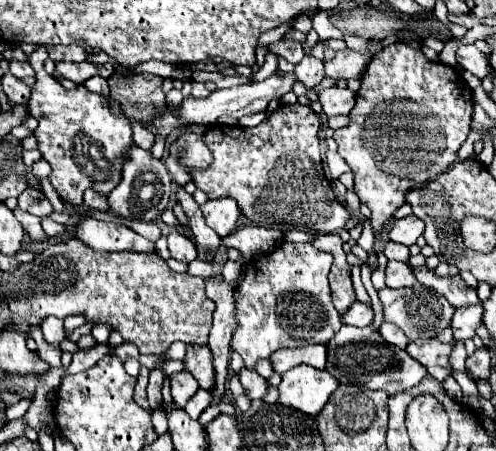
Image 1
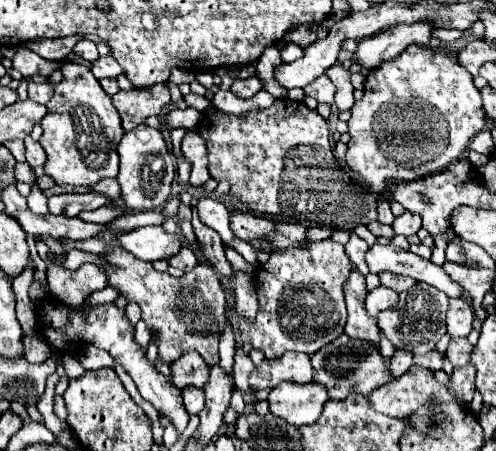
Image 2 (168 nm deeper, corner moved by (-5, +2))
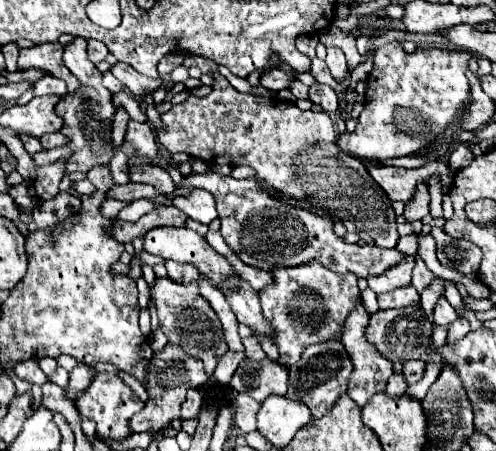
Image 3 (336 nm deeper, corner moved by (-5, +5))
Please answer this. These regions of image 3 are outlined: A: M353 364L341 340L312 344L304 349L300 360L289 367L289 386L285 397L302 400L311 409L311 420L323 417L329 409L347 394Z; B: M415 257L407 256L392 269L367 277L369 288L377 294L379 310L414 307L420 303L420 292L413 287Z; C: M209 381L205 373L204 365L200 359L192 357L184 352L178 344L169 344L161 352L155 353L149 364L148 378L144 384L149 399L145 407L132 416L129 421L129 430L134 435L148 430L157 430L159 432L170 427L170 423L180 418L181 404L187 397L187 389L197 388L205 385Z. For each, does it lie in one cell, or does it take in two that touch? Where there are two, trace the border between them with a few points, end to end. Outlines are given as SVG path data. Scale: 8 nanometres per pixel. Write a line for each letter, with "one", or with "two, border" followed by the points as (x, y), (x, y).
A: one
B: two, border (411, 283), (394, 289), (377, 294)
C: one

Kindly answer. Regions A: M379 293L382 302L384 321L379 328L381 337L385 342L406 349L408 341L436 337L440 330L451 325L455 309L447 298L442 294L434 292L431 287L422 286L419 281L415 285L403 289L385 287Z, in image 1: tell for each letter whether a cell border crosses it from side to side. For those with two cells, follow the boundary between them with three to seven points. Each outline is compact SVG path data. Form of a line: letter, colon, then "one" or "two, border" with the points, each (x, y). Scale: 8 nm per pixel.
A: two, border (384, 321), (394, 323), (408, 340)

